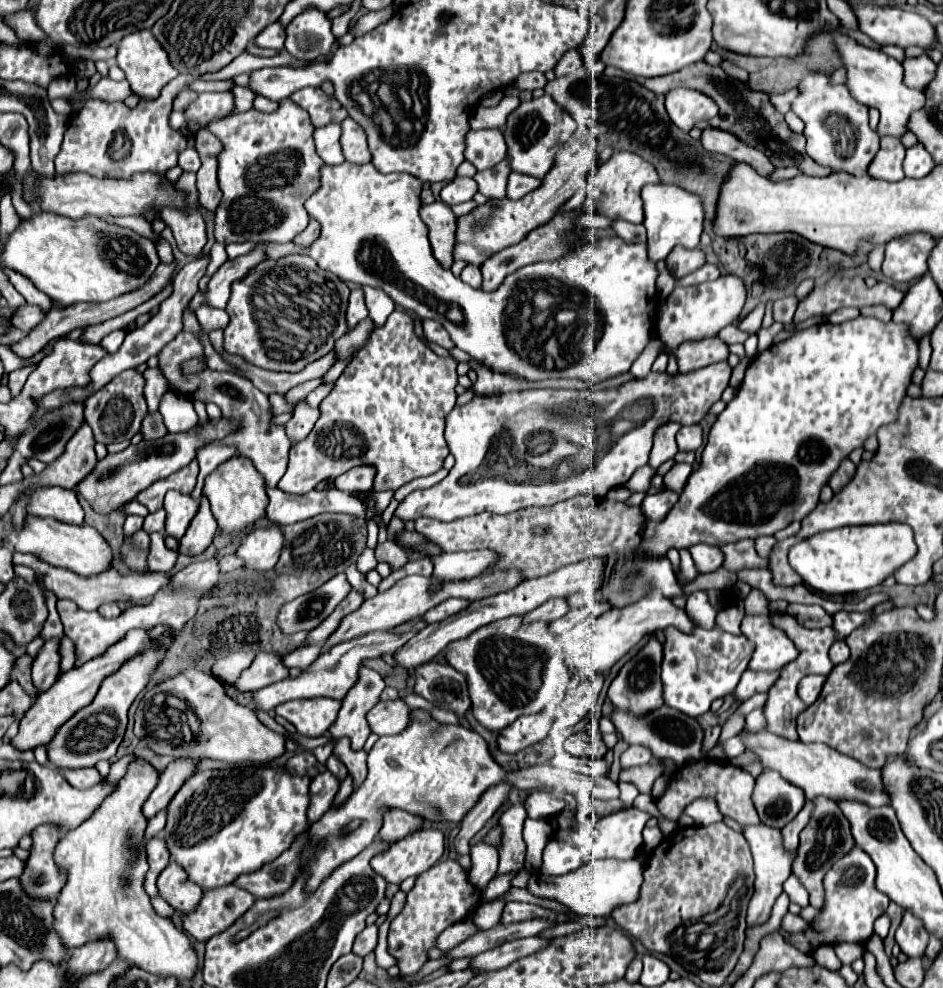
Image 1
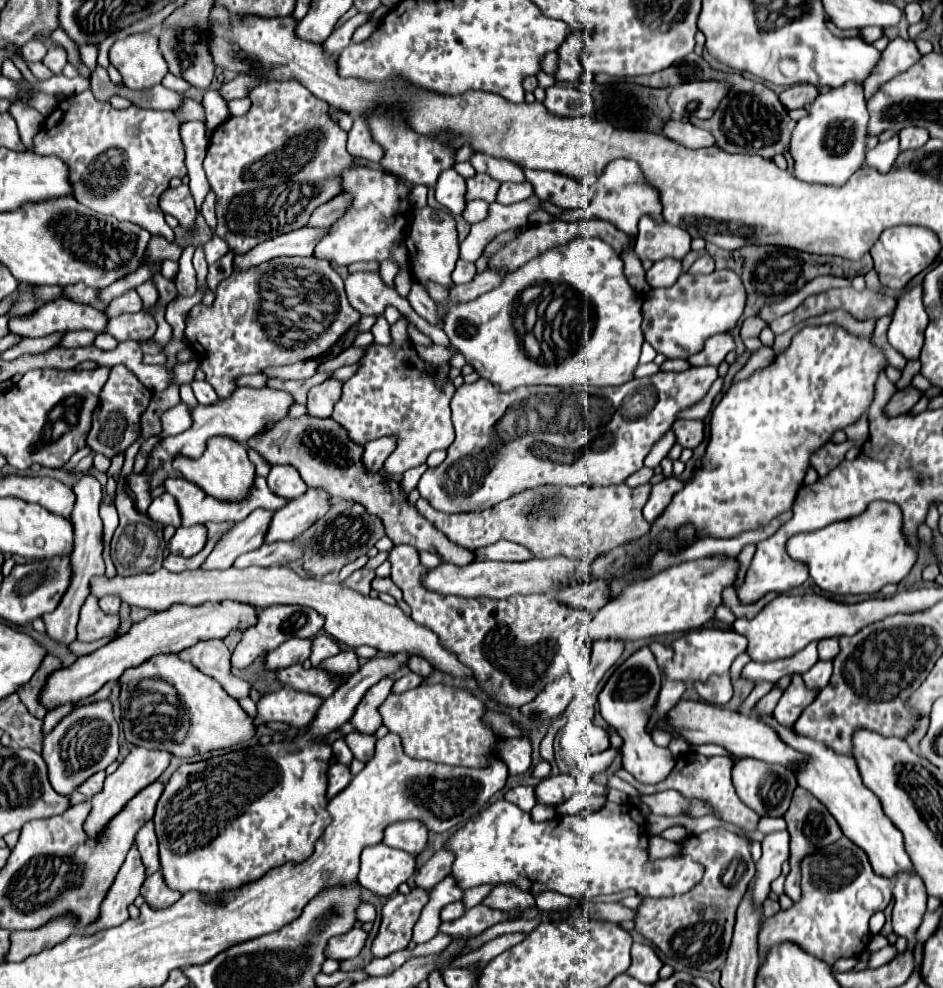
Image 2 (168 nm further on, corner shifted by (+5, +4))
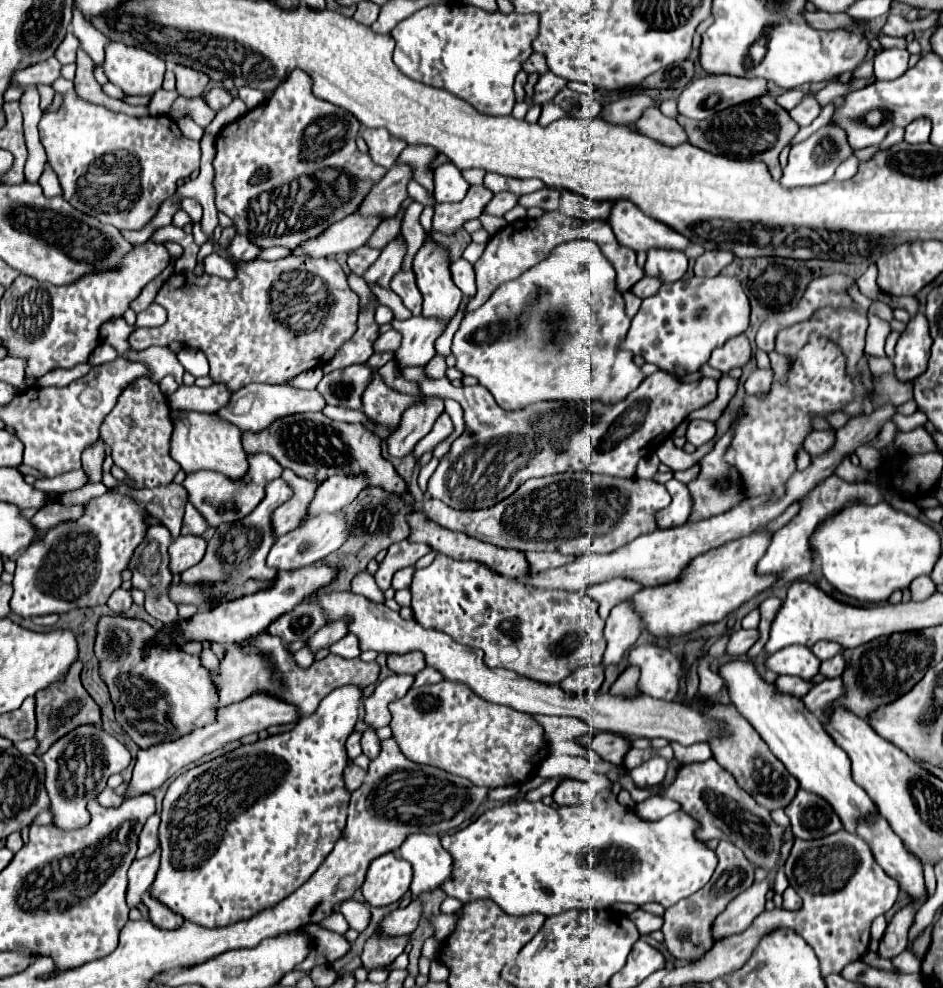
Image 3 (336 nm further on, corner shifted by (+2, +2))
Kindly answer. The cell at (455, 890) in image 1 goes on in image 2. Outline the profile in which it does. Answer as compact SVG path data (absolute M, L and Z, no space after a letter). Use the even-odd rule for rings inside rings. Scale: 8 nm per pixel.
M414 886L410 894L392 896L382 910L382 924L376 940L372 942L372 954L382 958L404 950L410 944L412 928L428 900L430 892L420 886Z

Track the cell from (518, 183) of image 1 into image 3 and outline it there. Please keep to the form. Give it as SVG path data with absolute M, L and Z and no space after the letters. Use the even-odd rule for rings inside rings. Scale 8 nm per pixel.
M499 192L493 196L493 200L485 206L485 214L491 214L491 216L505 216L513 206L517 204L517 196L511 194L511 192Z

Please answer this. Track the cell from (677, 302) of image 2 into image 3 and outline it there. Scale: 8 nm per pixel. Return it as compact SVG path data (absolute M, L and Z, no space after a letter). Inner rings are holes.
M735 276L681 278L673 284L663 284L657 294L643 300L621 348L641 356L649 364L655 364L659 370L681 378L697 372L707 364L715 348L743 334L747 326L749 300Z

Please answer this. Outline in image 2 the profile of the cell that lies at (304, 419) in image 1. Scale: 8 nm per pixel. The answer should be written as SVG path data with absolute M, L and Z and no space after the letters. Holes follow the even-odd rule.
M324 380L308 392L308 416L328 418L332 414L334 402L338 402L338 394L342 392L342 384L336 380Z

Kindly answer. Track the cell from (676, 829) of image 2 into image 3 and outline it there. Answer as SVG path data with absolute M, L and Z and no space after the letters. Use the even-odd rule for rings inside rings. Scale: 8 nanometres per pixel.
M611 788L599 792L593 802L581 806L545 806L543 802L527 800L501 804L481 814L467 828L441 838L443 848L455 860L453 878L443 890L461 902L489 898L511 916L535 912L555 916L573 908L609 908L617 902L631 902L635 906L657 902L669 908L703 888L717 868L715 852L695 836L697 826L699 822L685 816L683 810L657 822L641 820L633 810L617 802Z

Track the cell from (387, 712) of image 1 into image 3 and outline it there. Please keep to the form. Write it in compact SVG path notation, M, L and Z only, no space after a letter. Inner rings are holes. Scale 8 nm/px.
M443 680L433 686L411 688L403 698L389 704L391 710L391 730L393 738L397 740L401 752L417 762L441 768L449 774L459 778L467 778L475 786L485 788L499 788L499 786L513 786L523 784L531 778L531 774L539 768L539 764L549 756L549 744L545 740L543 726L529 714L515 712L509 706L491 704L471 692L469 686Z

